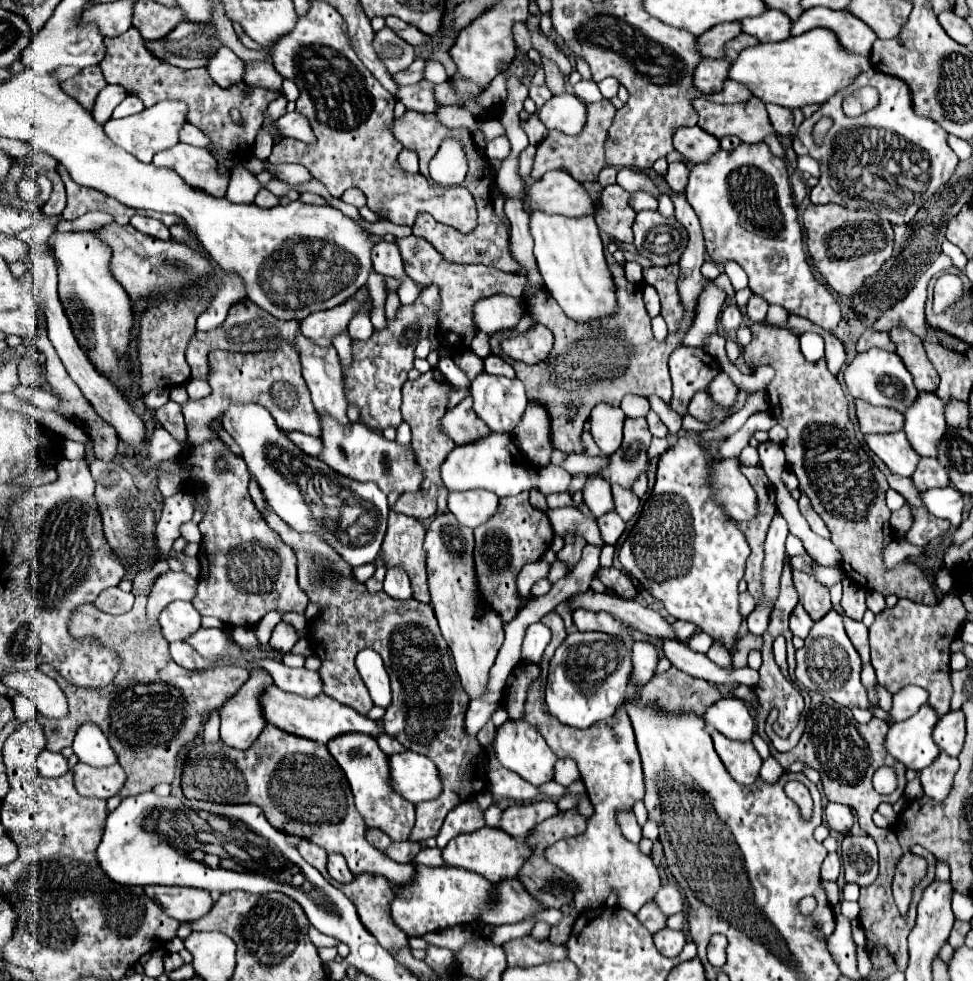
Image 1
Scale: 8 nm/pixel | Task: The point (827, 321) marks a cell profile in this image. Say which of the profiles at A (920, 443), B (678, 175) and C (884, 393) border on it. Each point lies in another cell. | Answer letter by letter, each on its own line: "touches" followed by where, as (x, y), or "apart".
A: apart
B: touches (688, 179)
C: apart

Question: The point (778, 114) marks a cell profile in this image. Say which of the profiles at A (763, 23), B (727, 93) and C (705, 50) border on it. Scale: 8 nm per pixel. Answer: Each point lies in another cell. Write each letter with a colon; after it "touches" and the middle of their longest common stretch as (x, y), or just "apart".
A: apart
B: apart
C: apart

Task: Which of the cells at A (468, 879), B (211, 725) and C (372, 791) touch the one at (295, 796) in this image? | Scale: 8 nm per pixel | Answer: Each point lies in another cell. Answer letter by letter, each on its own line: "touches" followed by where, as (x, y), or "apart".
A: touches (410, 878)
B: touches (209, 744)
C: touches (348, 783)

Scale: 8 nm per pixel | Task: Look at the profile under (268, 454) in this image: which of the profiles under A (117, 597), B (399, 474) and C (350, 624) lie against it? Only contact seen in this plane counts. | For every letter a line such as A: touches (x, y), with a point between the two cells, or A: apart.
A: apart
B: touches (352, 478)
C: touches (313, 534)

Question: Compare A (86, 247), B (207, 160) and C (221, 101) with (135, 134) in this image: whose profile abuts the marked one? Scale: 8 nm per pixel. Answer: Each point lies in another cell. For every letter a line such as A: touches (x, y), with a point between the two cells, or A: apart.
A: apart
B: touches (163, 149)
C: touches (173, 99)

